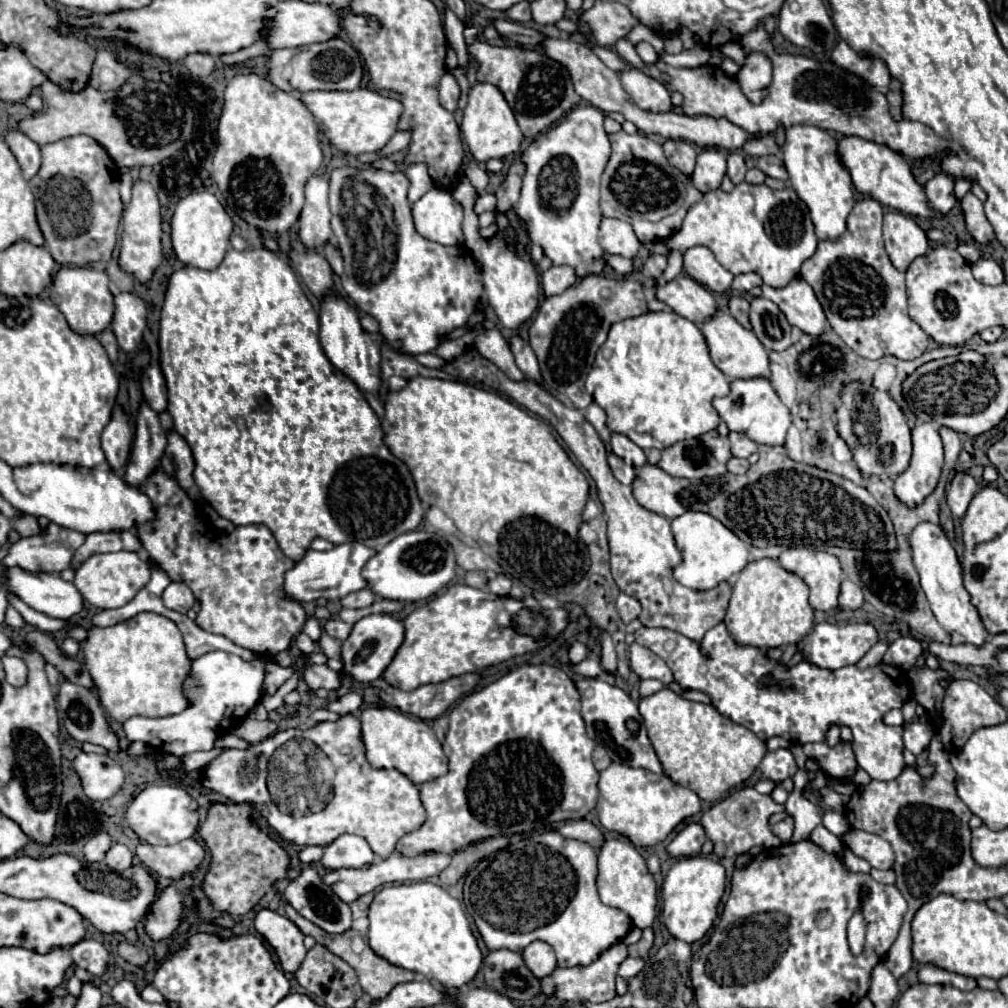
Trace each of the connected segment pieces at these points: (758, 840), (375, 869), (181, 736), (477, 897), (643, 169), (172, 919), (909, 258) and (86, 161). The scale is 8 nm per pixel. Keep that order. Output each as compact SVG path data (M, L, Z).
M744 787L732 795L728 795L724 801L712 805L700 819L700 825L706 831L708 841L714 845L714 855L718 859L722 857L738 857L742 853L748 853L752 847L778 847L774 833L770 831L768 819L774 813L784 811L784 805L774 803L770 795L760 795L754 787Z
M426 853L426 855L420 855L420 857L404 857L404 855L390 855L388 859L382 859L370 867L362 867L362 869L336 869L336 871L328 871L322 881L344 901L344 903L352 903L356 901L358 897L374 891L376 887L384 885L384 883L402 883L402 881L424 881L428 877L434 877L434 875L440 875L446 867L448 867L448 861L452 857L450 855L444 855L444 853Z
M210 651L198 659L192 661L190 673L182 683L182 695L188 699L188 707L182 713L168 715L168 717L130 717L124 723L124 733L128 741L142 741L148 743L158 753L172 753L172 755L186 755L192 751L210 751L214 747L214 741L218 739L218 727L224 721L238 723L242 721L248 711L260 701L260 685L264 681L264 659L256 661L244 661L232 653L226 651Z
M546 831L514 843L482 859L464 881L464 903L490 951L510 949L522 953L532 941L544 941L556 951L558 967L588 965L604 949L622 941L632 929L630 917L600 901L596 893L596 851L576 839L566 839L558 831Z
M624 131L610 135L612 155L602 175L602 215L604 217L620 217L626 221L660 221L668 215L674 215L686 199L688 187L692 187L690 177L680 181L680 171L668 165L662 147L648 139L642 133L628 135Z
M166 887L146 915L146 931L156 941L166 939L176 931L182 917L182 895L174 887Z
M888 211L884 215L884 247L898 271L906 271L908 265L928 251L926 233L906 215Z
M74 135L44 145L42 167L30 179L30 189L36 197L38 223L46 239L46 249L56 263L86 267L112 259L124 205L118 193L118 169L92 137Z

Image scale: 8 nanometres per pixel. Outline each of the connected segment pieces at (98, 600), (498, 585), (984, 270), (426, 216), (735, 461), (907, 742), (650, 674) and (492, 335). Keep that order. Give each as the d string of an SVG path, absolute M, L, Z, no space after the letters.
M118 551L118 553L98 553L92 555L76 569L74 585L82 597L98 609L116 609L126 605L146 583L150 581L150 567L140 553Z
M496 575L494 579L488 581L488 589L490 589L494 595L498 595L498 597L508 595L508 593L510 593L510 587L512 587L512 583L510 583L510 579L508 579L506 575Z
M980 259L980 261L972 263L972 275L976 277L976 281L980 281L984 285L1004 283L1004 271L994 259Z
M430 189L412 205L412 217L416 231L442 245L462 245L462 205L444 189Z
M732 457L732 459L728 461L728 471L730 471L730 473L734 473L734 475L744 475L744 473L748 471L748 467L750 467L748 459L738 459L738 457Z
M920 721L906 723L904 725L904 747L910 753L920 755L922 751L928 749L932 735L934 735L934 729L928 723L920 723Z
M638 643L630 645L630 669L640 679L658 679L664 685L674 681L668 665L664 665L664 661L658 655L654 655L650 649L646 649Z
M488 329L488 331L480 333L476 337L474 345L476 345L476 349L480 351L482 357L488 357L512 381L522 381L524 379L524 373L514 363L514 355L510 351L510 345L506 343L506 339L502 337L502 333L498 329Z

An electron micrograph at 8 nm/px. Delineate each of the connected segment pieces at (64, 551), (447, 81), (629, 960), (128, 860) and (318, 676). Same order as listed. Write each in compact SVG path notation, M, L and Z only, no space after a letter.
M50 523L46 533L14 543L4 559L4 565L18 565L32 573L60 573L72 567L72 557L84 539L84 533Z
M446 73L442 79L440 79L440 105L454 113L458 109L458 99L460 99L460 85L458 81L454 79L452 73Z
M626 957L622 963L620 963L620 969L618 969L618 975L622 979L632 979L636 973L640 973L640 969L644 967L644 961L640 957Z
M112 843L106 853L106 865L110 865L116 873L122 873L124 869L128 869L132 865L132 859L134 859L134 853L122 843Z
M308 665L304 671L304 683L310 691L318 689L338 689L340 675L332 671L328 665Z

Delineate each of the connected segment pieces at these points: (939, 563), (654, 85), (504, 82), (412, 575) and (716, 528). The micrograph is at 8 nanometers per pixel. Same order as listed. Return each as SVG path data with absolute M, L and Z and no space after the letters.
M920 523L916 525L912 537L910 537L910 545L912 545L912 557L914 557L914 567L920 575L920 585L928 597L928 603L938 619L938 623L946 629L948 635L962 635L966 643L982 647L988 631L984 629L980 615L976 613L976 607L970 603L968 591L962 585L962 567L960 561L956 557L954 547L950 545L946 533L942 531L940 525L932 525L932 523Z
M640 69L622 71L622 87L634 99L634 103L644 111L652 113L672 111L672 101L666 85L648 77Z
M462 13L460 21L464 25L464 39L466 39L468 53L478 65L476 79L480 83L494 83L502 91L504 99L508 101L508 105L512 107L512 111L516 115L516 121L518 121L524 137L532 139L532 137L540 135L554 121L564 117L574 105L578 105L580 95L576 95L576 99L574 99L574 85L572 85L568 69L562 63L550 59L544 53L544 49L490 45L482 37L482 27L466 23L466 13Z
M408 531L392 539L374 557L370 557L362 569L362 577L376 597L414 603L424 601L444 589L454 577L454 569L454 551L442 535L428 531Z
M686 511L672 519L672 533L676 547L680 549L684 561L674 569L674 579L690 589L712 589L720 581L732 579L748 563L746 543L736 537L728 527L724 527L716 517L702 511Z

